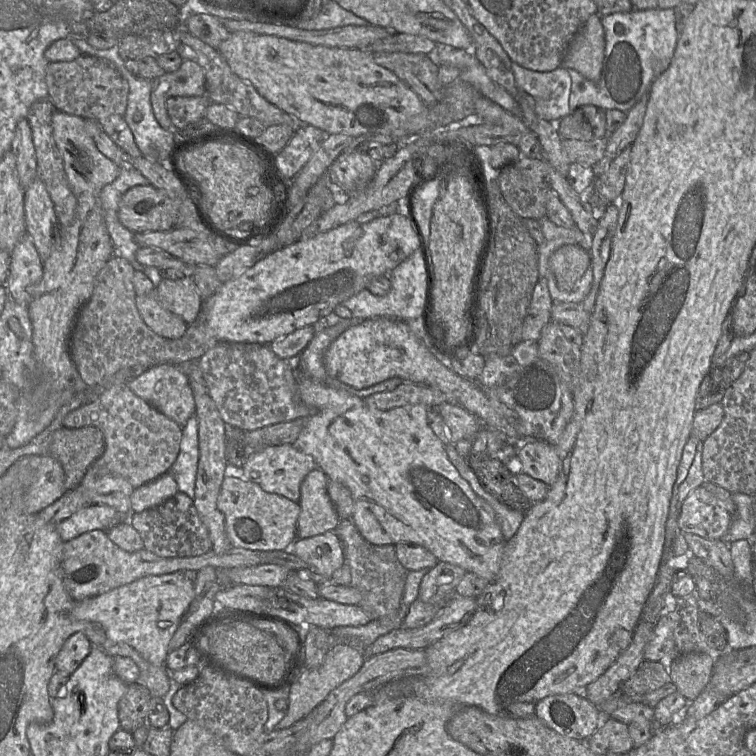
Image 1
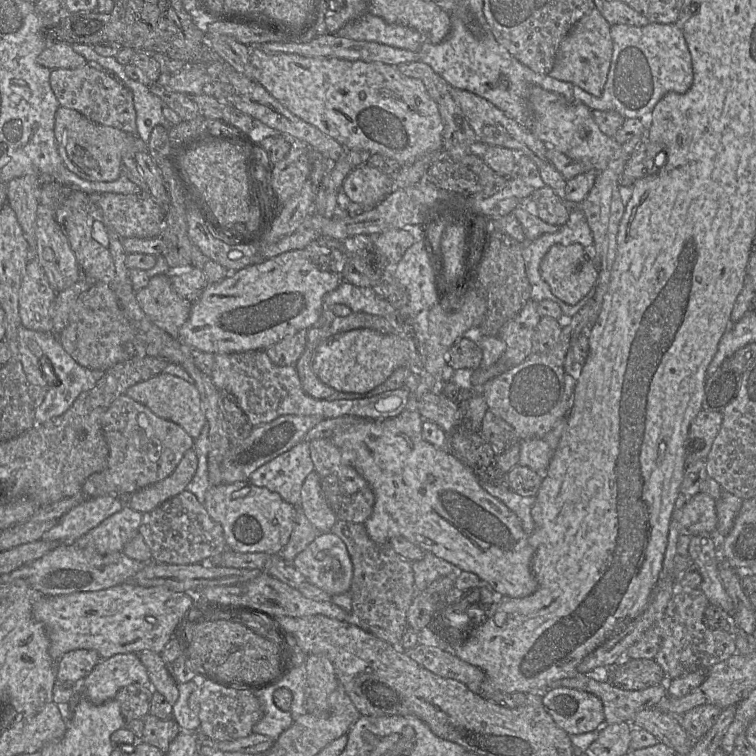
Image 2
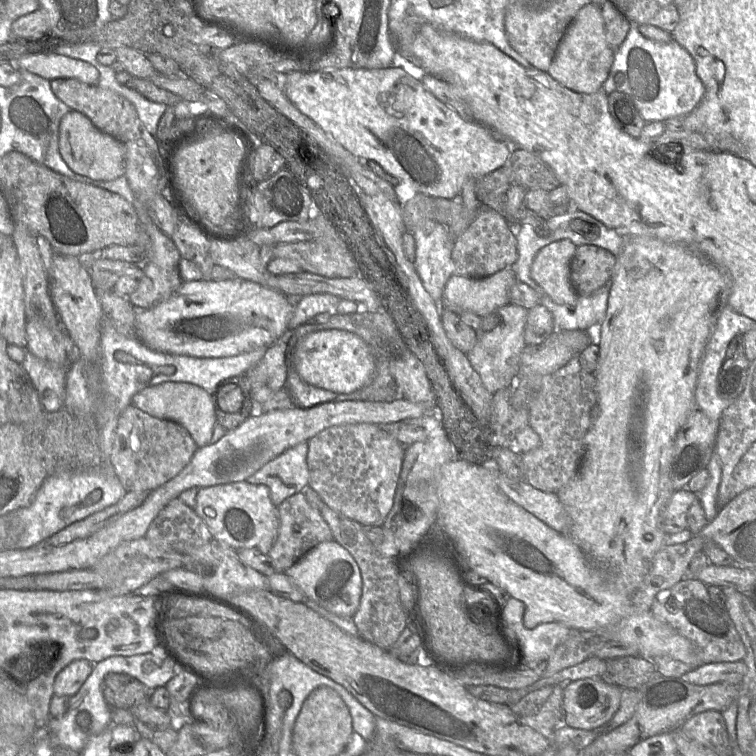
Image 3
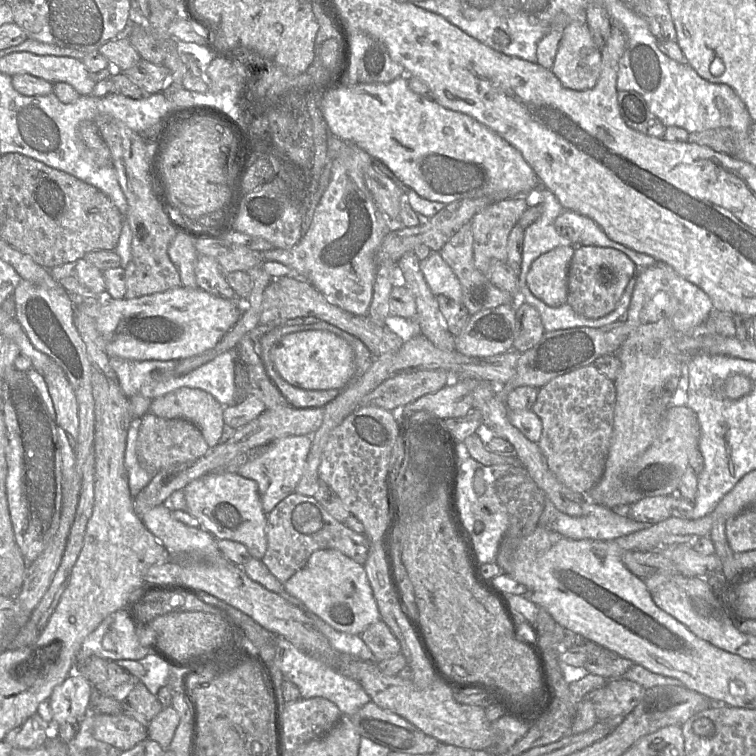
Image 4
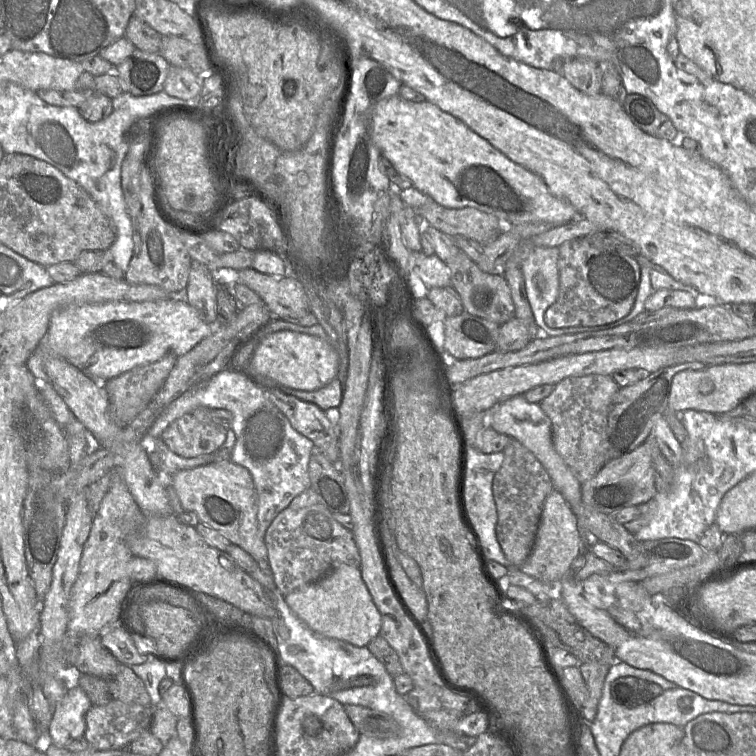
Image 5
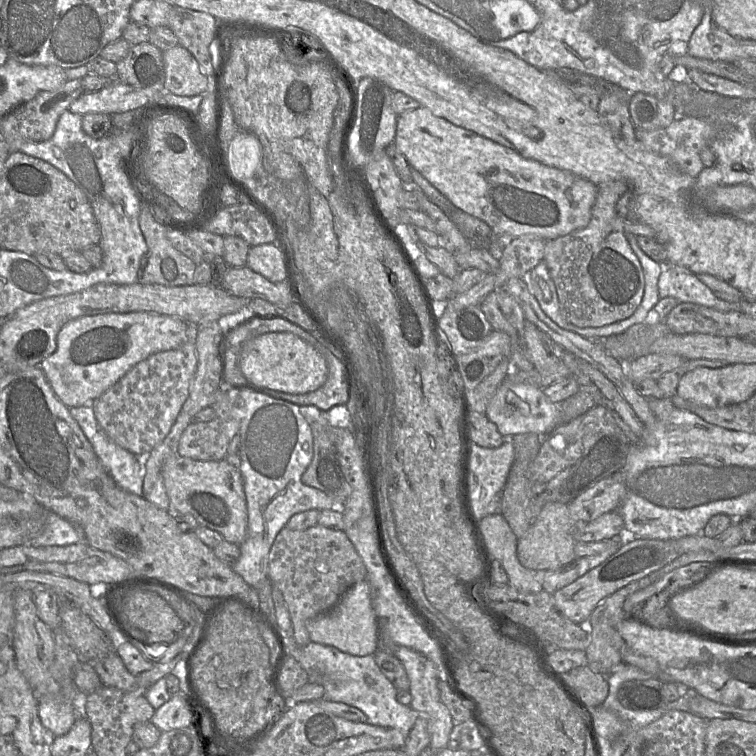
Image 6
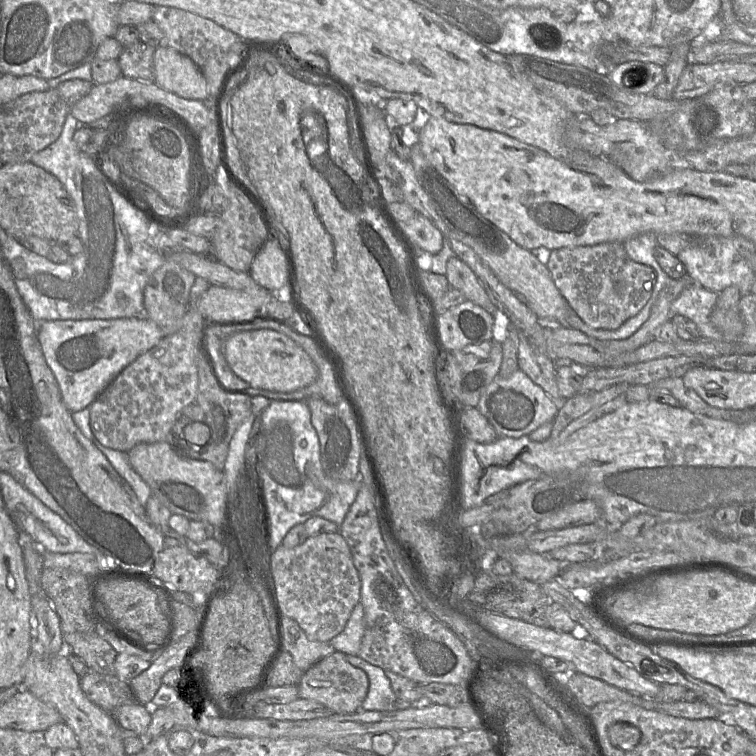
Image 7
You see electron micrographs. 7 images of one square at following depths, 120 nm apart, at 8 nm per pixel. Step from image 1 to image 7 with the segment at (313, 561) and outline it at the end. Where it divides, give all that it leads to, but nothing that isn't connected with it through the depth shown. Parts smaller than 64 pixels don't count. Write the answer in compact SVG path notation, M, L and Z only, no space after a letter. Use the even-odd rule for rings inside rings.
M361 602L353 608L351 615L341 633L332 638L329 643L335 651L345 655L357 656L364 634L364 609Z

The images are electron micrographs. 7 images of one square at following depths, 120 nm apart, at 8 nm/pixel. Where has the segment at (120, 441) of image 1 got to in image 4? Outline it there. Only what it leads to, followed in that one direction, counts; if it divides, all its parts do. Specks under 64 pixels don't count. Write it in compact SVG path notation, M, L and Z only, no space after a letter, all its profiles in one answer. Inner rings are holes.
M147 413L136 423L137 454L141 464L150 471L158 473L172 465L195 460L204 456L210 449L200 429L188 420L166 419Z

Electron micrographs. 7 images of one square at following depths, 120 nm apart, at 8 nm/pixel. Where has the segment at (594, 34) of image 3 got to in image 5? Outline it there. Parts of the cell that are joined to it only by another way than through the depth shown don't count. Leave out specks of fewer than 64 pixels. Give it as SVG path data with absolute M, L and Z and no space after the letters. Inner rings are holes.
M574 58L561 62L561 74L577 90L587 95L601 93L601 79L598 63Z

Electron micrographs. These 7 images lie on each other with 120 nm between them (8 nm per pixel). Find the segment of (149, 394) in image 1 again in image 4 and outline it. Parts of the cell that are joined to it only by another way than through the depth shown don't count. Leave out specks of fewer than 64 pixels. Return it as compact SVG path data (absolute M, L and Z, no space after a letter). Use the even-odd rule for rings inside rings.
M182 387L163 396L154 398L149 413L166 419L181 418L195 424L207 444L215 447L221 438L224 420L221 405L210 393Z

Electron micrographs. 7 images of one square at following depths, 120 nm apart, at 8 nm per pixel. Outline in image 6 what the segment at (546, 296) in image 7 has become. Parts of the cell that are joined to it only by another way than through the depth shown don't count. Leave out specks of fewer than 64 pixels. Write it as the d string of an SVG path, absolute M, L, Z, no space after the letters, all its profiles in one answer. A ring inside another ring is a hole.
M411 167L413 181L419 186L431 202L436 204L457 227L469 243L479 249L489 251L495 259L500 259L507 243L514 237L499 236L482 219L468 214L455 206L436 189L420 172Z

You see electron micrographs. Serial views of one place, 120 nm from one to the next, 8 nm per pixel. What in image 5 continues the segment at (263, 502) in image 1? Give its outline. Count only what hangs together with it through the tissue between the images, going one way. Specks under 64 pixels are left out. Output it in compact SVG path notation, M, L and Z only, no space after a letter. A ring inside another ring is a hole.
M231 459L177 472L171 479L183 510L197 514L201 523L218 530L232 544L250 554L266 575L272 575L265 537L258 528L258 495L250 472Z

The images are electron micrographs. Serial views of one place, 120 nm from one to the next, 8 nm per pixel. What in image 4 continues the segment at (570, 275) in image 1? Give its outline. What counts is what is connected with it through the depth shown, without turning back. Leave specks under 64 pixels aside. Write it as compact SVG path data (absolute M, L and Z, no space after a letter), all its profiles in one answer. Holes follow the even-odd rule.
M559 246L536 258L527 274L527 286L544 303L558 307L567 301L568 271L573 246Z

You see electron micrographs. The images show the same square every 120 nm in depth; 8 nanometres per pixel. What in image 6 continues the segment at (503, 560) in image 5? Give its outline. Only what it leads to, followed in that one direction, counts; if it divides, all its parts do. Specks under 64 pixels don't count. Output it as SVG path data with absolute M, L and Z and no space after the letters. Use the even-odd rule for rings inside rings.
M507 440L498 448L483 448L471 441L469 491L472 511L478 520L500 513L500 494L514 461L514 448Z

